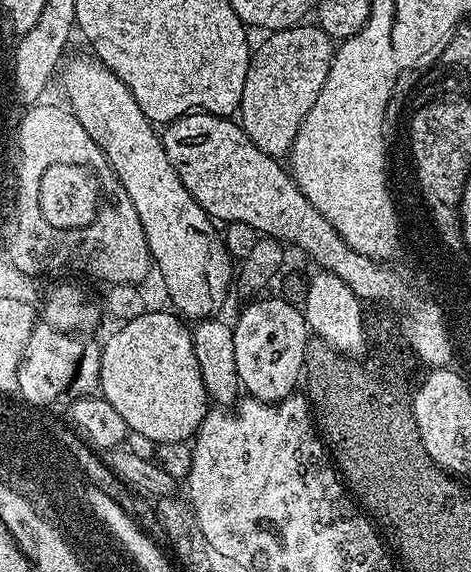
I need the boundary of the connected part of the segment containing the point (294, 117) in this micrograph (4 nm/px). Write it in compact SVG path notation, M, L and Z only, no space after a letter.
M319 24L308 25L271 31L248 59L238 121L248 139L274 159L292 149L294 136L298 136L298 128L302 128L302 120L306 120L306 112L314 108L326 76L330 76L334 39Z

